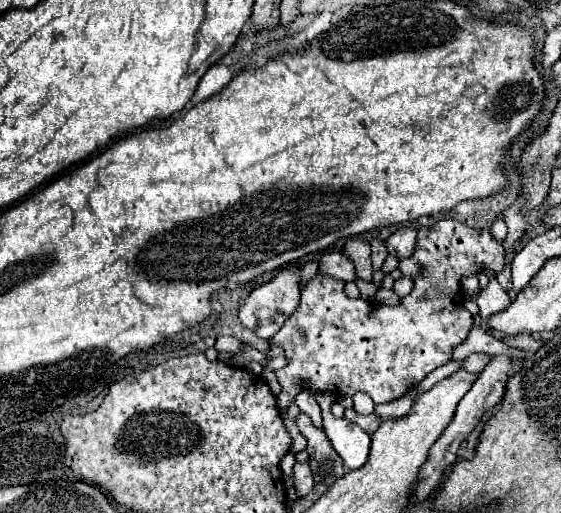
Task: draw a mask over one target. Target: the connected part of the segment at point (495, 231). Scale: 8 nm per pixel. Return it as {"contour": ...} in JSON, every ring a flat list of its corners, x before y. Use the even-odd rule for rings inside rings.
{"contour":[[501,212,499,218,493,222,493,226,491,226,491,236,493,236,497,242,501,242,501,240,507,236,507,224,505,224,505,220,503,220,503,212]]}

